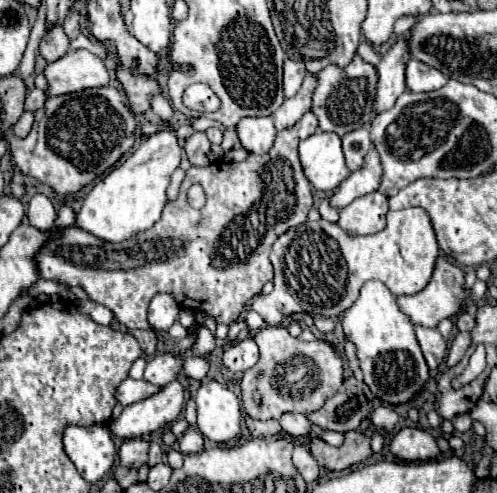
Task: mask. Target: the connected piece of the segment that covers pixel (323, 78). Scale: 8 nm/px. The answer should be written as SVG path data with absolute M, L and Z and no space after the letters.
M354 55L346 67L330 63L318 73L318 87L312 97L312 111L318 115L320 131L332 131L336 135L346 135L354 129L360 129L370 123L374 117L374 99L376 99L378 71L372 63Z

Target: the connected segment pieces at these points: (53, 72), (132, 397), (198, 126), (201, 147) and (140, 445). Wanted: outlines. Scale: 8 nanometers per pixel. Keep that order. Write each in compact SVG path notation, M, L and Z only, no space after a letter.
M86 49L68 51L58 61L48 63L44 67L44 77L48 81L46 97L108 85L110 79L100 57L96 57Z
M124 379L118 389L116 389L116 401L122 405L122 407L128 407L136 401L142 401L144 397L150 397L152 393L156 393L158 387L154 385L148 385L146 381L134 381L134 379Z
M199 117L193 120L193 128L196 131L206 131L206 129L210 127L218 127L223 132L227 129L221 123L207 119L205 117Z
M194 133L186 145L186 155L190 159L190 163L194 167L208 167L210 165L210 159L208 159L208 153L210 153L210 141L206 137L206 133Z
M124 439L118 455L120 455L120 463L126 467L140 467L142 463L148 461L148 447L150 441L146 439Z

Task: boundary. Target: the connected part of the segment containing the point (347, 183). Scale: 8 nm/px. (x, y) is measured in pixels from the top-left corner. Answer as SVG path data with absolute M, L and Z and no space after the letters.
M372 147L364 159L364 165L356 171L352 171L340 185L338 189L330 195L330 205L336 209L342 209L350 205L354 199L364 197L372 191L376 191L376 185L380 181L380 159L376 157L376 149Z

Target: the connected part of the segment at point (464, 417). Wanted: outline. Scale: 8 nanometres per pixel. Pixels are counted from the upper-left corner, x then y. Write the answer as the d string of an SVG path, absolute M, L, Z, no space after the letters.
M468 413L460 414L452 419L454 428L459 433L465 433L472 427L473 420L470 418Z

